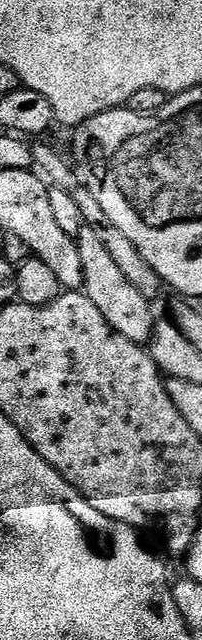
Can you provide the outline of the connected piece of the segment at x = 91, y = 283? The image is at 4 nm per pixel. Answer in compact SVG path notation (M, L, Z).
M85 227L78 235L77 244L81 251L82 292L86 293L89 299L93 299L93 304L101 311L101 315L105 315L113 331L125 335L125 339L133 343L146 346L157 324L157 317L151 314L152 302L145 300L141 291L137 291L137 287L133 287L133 283L125 279L117 263L109 256L105 243L101 243L101 235L97 235L97 231Z

